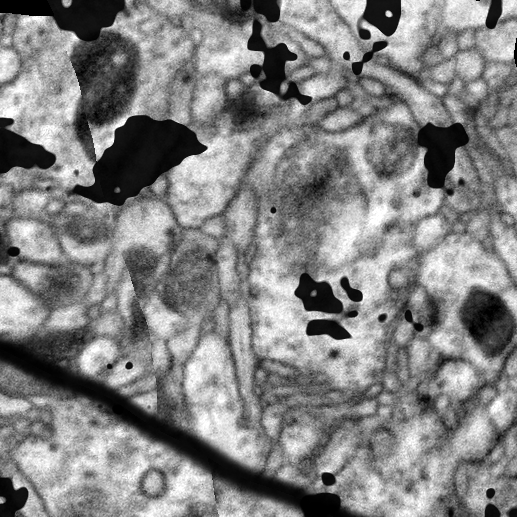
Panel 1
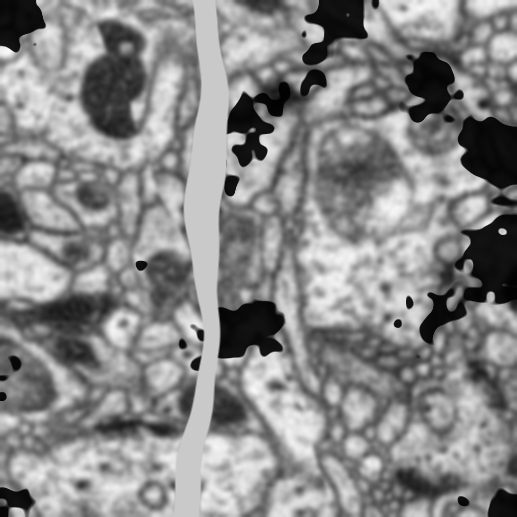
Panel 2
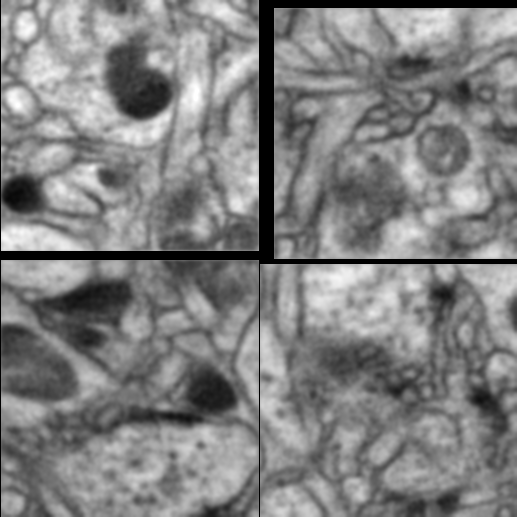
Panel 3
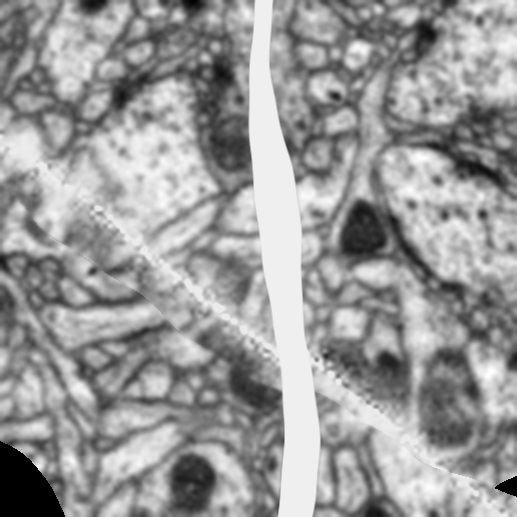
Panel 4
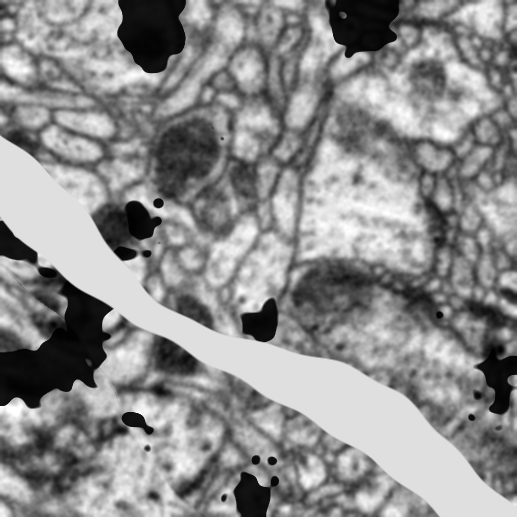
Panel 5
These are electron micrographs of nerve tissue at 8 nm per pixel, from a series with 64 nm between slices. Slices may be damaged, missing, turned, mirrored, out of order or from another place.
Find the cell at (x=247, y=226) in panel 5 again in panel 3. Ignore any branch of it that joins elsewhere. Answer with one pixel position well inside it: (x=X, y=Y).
(x=234, y=321)

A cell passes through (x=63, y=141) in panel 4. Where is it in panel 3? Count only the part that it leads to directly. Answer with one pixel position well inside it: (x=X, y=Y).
(x=468, y=233)

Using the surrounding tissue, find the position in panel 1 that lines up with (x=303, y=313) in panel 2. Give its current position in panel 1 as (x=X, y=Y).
(x=252, y=341)

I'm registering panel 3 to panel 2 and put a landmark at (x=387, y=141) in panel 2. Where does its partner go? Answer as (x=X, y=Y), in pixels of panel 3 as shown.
(x=396, y=164)

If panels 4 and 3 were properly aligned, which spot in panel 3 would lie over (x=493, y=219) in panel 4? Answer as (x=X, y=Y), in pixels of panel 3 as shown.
(x=141, y=506)

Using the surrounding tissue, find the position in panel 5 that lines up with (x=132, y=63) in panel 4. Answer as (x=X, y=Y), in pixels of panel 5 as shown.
(x=466, y=243)

